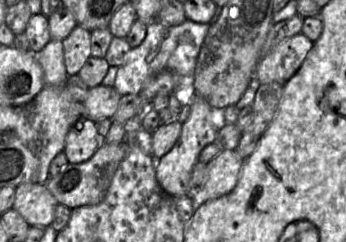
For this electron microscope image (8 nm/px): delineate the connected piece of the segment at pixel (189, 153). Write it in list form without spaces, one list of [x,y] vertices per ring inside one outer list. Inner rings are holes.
[[[194,95],[190,102],[190,115],[182,123],[181,135],[173,148],[156,159],[156,179],[161,188],[172,196],[188,196],[192,193],[190,178],[194,165],[198,161],[200,152],[205,146],[214,142],[217,138],[215,128],[216,113],[212,107],[198,95]]]

